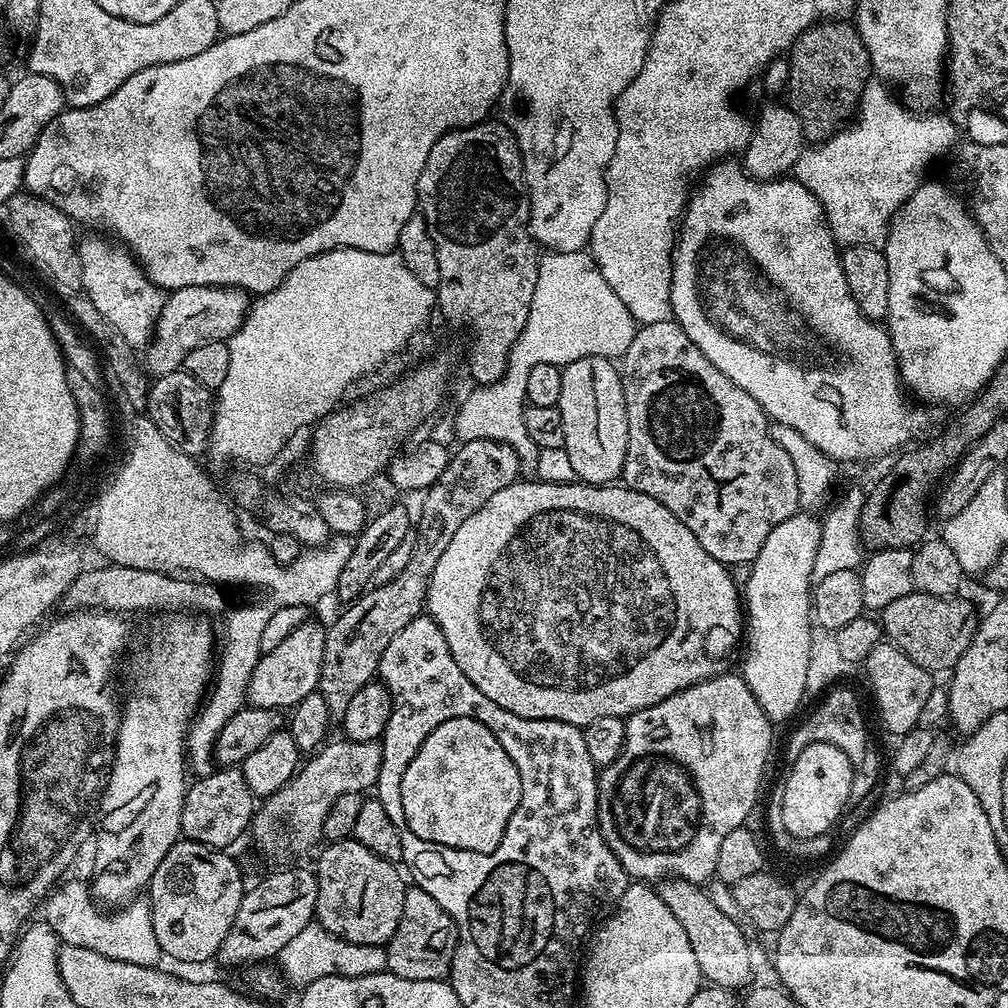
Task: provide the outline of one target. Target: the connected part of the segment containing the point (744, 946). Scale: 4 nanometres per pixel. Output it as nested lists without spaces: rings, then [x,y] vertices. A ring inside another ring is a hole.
[[[665,878],[659,881],[658,891],[662,902],[678,918],[690,946],[694,950],[694,958],[700,967],[700,975],[709,985],[717,988],[737,990],[752,976],[752,948],[748,945],[748,940],[744,937],[744,932],[704,893],[705,889],[699,884],[692,884],[689,880],[677,880],[675,878]]]

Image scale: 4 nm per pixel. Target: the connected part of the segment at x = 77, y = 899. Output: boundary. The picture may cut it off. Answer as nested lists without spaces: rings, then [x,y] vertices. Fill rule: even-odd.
[[[67,880],[53,888],[42,904],[43,923],[52,927],[61,945],[86,946],[86,950],[98,950],[106,958],[118,958],[118,962],[134,962],[138,966],[161,963],[158,938],[154,938],[152,906],[147,899],[133,898],[115,910],[101,910],[89,885],[87,888],[80,880]]]

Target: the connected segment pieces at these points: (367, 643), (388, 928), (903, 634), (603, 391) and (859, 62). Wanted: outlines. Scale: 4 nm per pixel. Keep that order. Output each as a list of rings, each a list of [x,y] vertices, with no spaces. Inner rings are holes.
[[[466,440],[459,446],[457,452],[455,449],[449,455],[442,478],[423,493],[424,505],[420,508],[420,516],[418,512],[418,531],[414,536],[410,562],[406,562],[402,574],[385,584],[369,587],[363,596],[345,607],[348,609],[332,625],[327,625],[318,690],[322,698],[326,698],[326,706],[330,706],[334,718],[343,718],[346,706],[350,706],[350,698],[354,698],[362,686],[373,683],[382,654],[386,654],[386,646],[390,646],[394,634],[425,611],[432,571],[438,566],[438,558],[442,558],[446,546],[450,546],[450,538],[458,534],[458,526],[462,526],[470,514],[478,514],[498,490],[506,490],[506,486],[517,483],[521,475],[518,454],[502,442]]]
[[[333,840],[323,845],[320,857],[314,863],[318,898],[316,902],[315,923],[322,925],[327,932],[355,944],[387,945],[392,939],[394,930],[398,930],[398,922],[402,918],[402,902],[406,881],[400,877],[395,863],[386,858],[378,858],[378,854],[370,854],[366,846],[357,840]]]
[[[913,591],[906,594],[902,598],[894,598],[894,602],[890,602],[890,606],[879,609],[878,619],[882,629],[882,636],[889,644],[893,644],[898,650],[902,650],[902,654],[906,654],[906,658],[910,658],[910,662],[918,662],[918,666],[922,666],[927,672],[939,674],[939,672],[947,673],[956,667],[958,658],[962,658],[962,654],[966,654],[966,646],[970,646],[970,642],[976,633],[978,623],[978,611],[968,600],[963,600],[963,595],[954,596],[935,596],[934,594],[926,594],[925,592]]]
[[[587,356],[586,358],[578,358],[574,362],[563,365],[562,368],[562,394],[558,398],[556,407],[562,414],[562,427],[566,433],[564,439],[564,449],[570,458],[570,466],[574,466],[574,472],[579,481],[586,484],[594,484],[597,486],[608,486],[613,482],[621,479],[624,471],[624,463],[626,462],[626,454],[628,453],[628,419],[626,418],[626,398],[624,397],[624,382],[621,373],[618,371],[611,359],[607,356]]]
[[[825,18],[810,27],[792,43],[786,59],[789,66],[787,99],[800,119],[808,142],[829,140],[857,115],[860,95],[870,79],[866,46],[851,23]]]

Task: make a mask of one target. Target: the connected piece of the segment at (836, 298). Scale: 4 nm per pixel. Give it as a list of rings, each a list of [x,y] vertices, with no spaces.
[[[732,162],[713,164],[703,177],[705,180],[695,185],[678,224],[671,286],[672,316],[676,323],[683,326],[690,342],[694,342],[698,350],[702,350],[702,354],[706,354],[706,358],[710,358],[710,362],[714,362],[714,366],[718,366],[718,370],[722,370],[722,374],[726,374],[726,378],[734,382],[734,386],[742,386],[742,390],[746,390],[746,394],[750,394],[750,398],[754,398],[758,406],[762,406],[769,421],[785,423],[786,426],[798,430],[807,442],[812,442],[833,462],[872,460],[875,456],[886,455],[887,452],[896,454],[907,449],[913,442],[927,437],[932,420],[928,417],[926,409],[911,408],[908,405],[910,396],[901,381],[900,369],[896,367],[896,352],[892,349],[892,340],[888,336],[887,327],[883,323],[871,320],[861,310],[858,301],[852,297],[844,273],[841,249],[836,239],[832,237],[832,230],[824,219],[824,207],[820,205],[818,198],[795,178],[756,180],[749,176],[739,163],[728,163]]]

